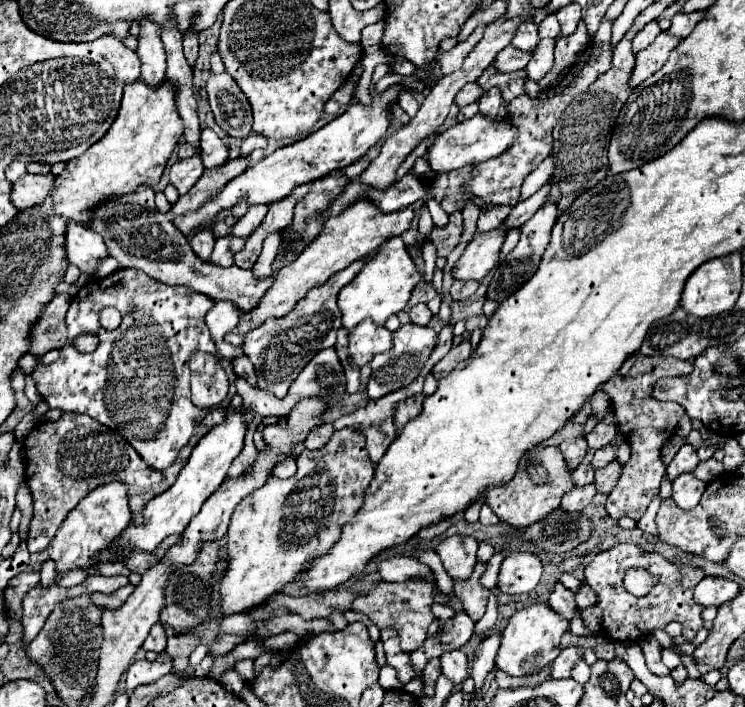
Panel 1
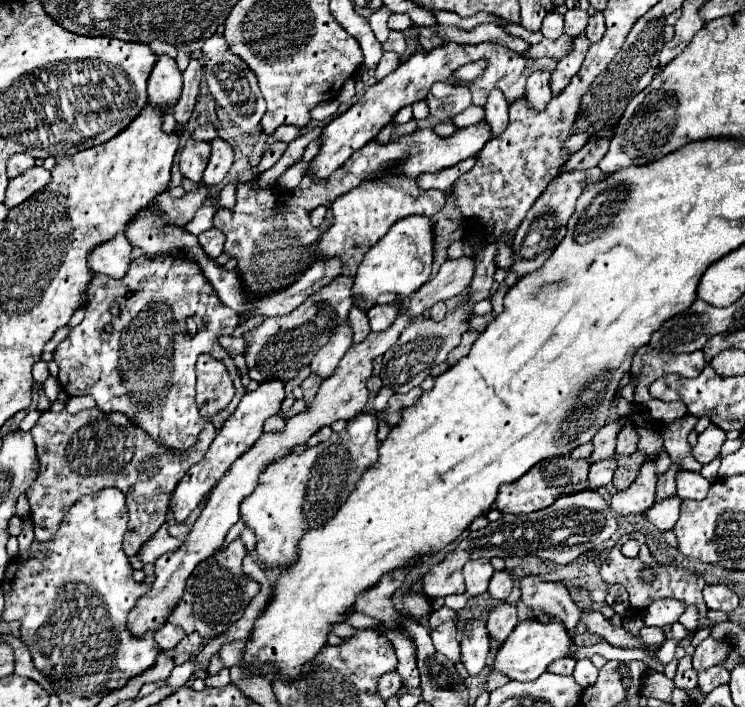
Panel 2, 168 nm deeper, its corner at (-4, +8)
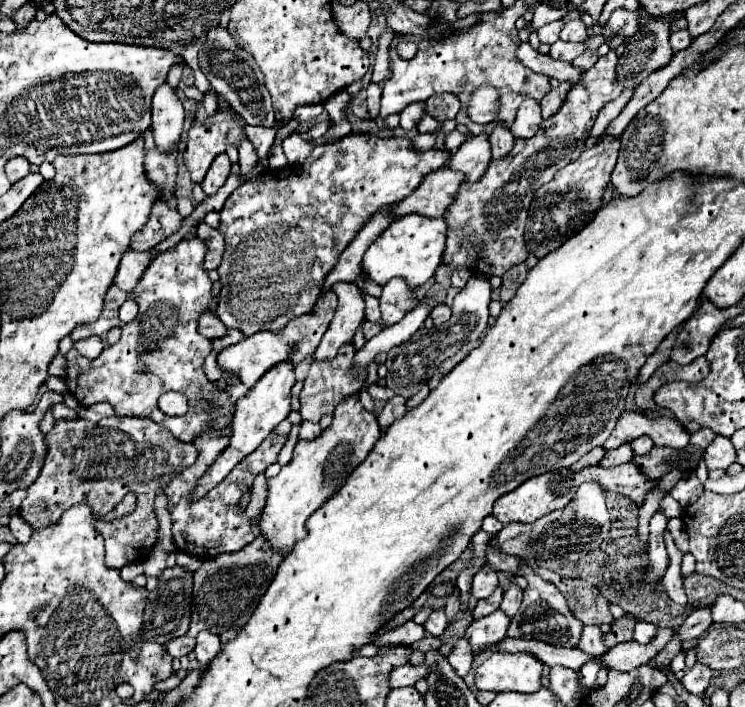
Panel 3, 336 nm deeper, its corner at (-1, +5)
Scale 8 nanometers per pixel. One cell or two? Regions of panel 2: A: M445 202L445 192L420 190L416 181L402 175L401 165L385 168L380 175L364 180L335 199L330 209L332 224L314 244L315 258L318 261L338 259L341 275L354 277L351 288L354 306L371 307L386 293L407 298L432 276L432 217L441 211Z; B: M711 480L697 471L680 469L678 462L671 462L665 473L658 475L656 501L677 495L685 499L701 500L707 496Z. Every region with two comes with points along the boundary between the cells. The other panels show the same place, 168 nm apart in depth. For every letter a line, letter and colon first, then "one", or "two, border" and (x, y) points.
A: two, border (431, 219), (428, 216), (421, 215), (410, 215), (399, 219), (364, 254), (354, 277)
B: two, border (680, 469), (675, 476), (676, 494)

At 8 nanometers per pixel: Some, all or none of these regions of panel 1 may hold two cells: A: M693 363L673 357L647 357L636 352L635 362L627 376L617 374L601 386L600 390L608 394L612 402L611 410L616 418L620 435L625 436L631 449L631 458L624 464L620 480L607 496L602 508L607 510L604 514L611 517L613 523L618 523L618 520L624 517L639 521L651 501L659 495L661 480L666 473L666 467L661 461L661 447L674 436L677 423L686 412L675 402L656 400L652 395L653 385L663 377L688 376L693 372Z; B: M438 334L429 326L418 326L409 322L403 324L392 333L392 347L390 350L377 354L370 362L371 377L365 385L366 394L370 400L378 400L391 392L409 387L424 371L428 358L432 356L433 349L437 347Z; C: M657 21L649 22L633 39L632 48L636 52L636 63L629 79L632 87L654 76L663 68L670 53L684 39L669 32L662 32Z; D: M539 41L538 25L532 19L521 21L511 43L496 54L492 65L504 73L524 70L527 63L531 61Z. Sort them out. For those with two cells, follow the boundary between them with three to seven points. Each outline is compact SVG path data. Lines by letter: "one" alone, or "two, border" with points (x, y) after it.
A: one
B: one
C: two, border (661, 31), (654, 40), (636, 53)
D: two, border (510, 43), (519, 49), (533, 51)

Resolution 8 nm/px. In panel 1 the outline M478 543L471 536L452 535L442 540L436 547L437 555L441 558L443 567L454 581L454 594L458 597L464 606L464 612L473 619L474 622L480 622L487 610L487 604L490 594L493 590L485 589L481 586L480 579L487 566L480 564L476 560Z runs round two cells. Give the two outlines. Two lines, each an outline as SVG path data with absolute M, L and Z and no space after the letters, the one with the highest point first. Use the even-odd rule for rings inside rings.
M452 535L436 547L443 567L452 580L468 580L475 569L478 543L471 536Z
M476 563L471 578L454 581L454 594L463 603L464 612L467 612L470 619L476 623L483 618L490 594L493 592L493 590L481 586L480 579L485 569L487 569L485 564Z

